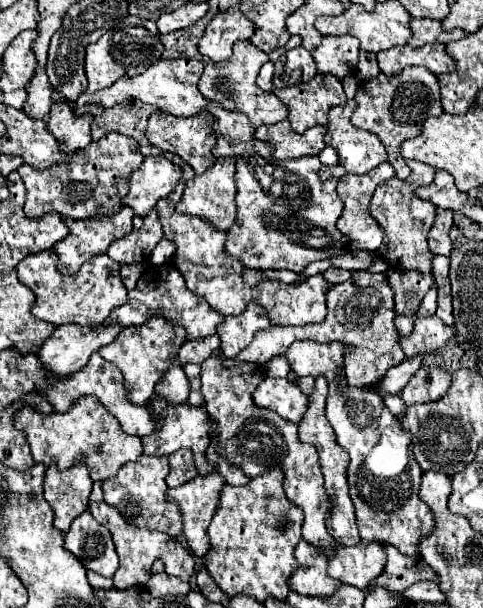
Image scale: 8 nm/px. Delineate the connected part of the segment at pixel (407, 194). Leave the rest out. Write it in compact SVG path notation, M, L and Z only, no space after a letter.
M407 161L407 165L411 167L411 175L407 179L393 177L393 179L381 183L371 197L369 213L375 217L375 221L385 231L383 247L377 253L379 253L379 259L383 259L391 269L401 269L401 271L415 269L423 275L433 275L431 273L433 253L427 247L427 233L433 227L437 211L435 211L433 203L419 199L415 195L415 189L421 185L429 185L435 177L435 169L421 161Z

